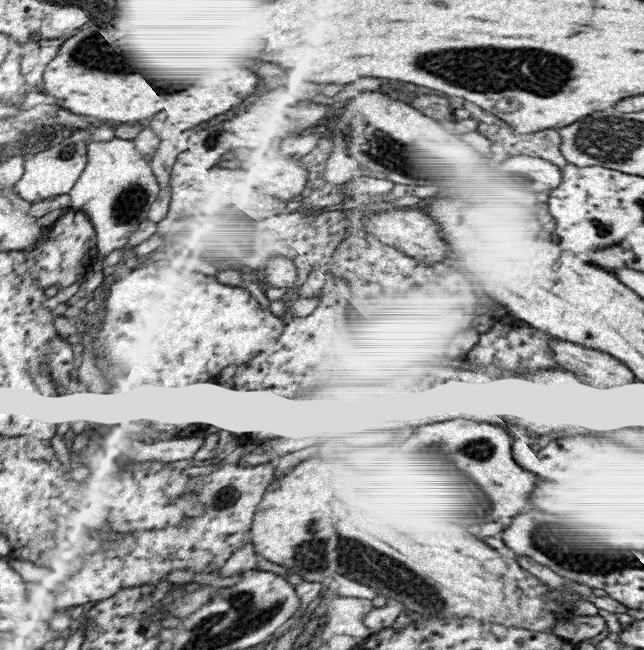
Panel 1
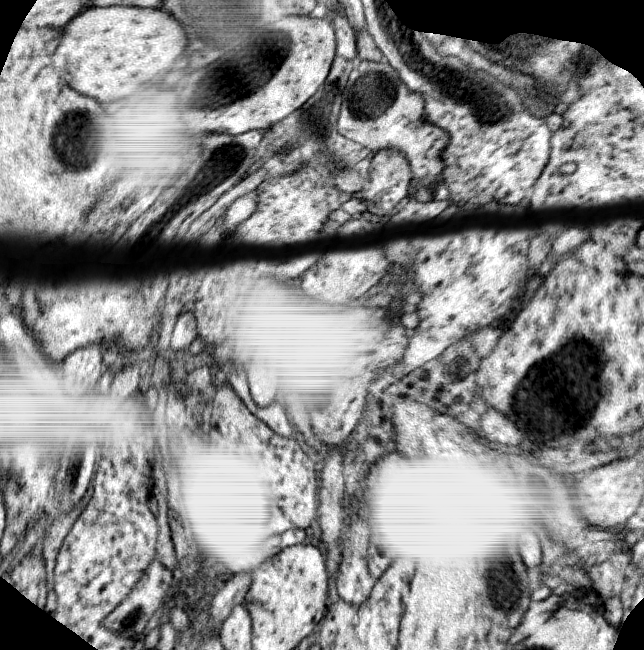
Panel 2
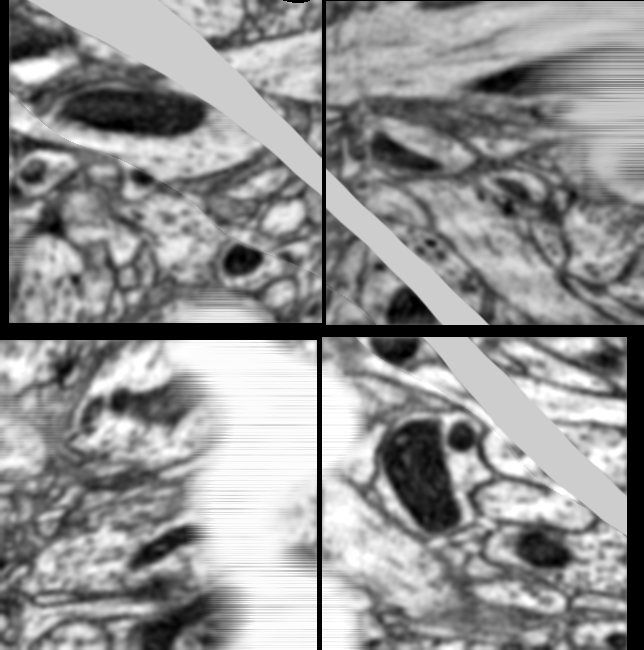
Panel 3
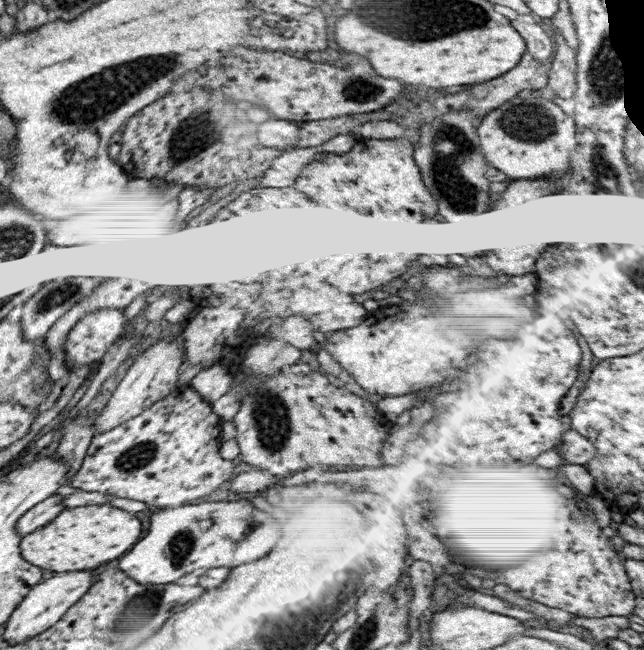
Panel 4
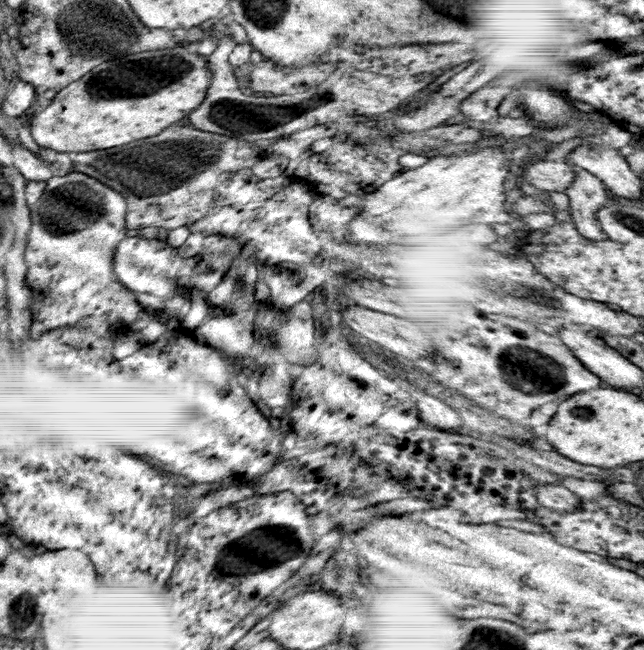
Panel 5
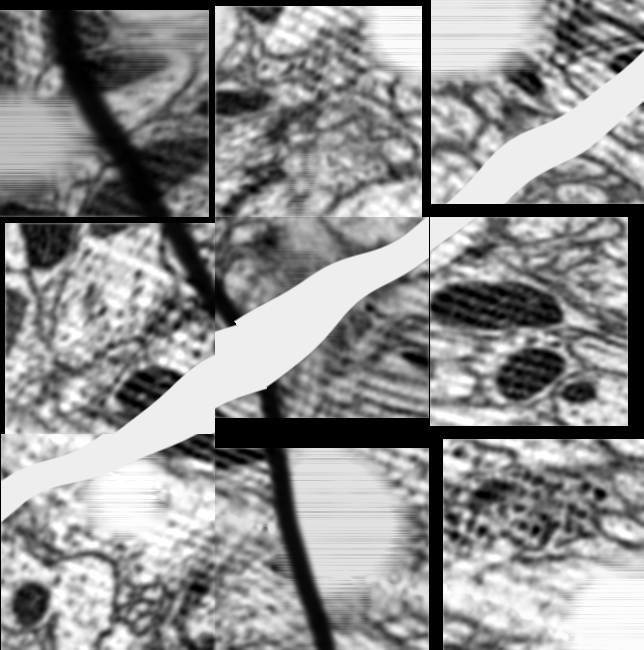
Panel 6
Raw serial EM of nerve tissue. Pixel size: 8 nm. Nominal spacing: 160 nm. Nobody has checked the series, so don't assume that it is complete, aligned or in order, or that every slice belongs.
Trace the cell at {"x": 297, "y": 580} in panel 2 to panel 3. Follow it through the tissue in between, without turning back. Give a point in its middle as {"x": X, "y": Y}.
{"x": 605, "y": 455}

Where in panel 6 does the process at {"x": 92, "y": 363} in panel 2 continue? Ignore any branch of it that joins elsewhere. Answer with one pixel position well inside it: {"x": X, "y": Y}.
{"x": 582, "y": 195}

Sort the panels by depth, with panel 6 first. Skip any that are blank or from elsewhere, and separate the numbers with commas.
6, 5, 2, 4, 1, 3

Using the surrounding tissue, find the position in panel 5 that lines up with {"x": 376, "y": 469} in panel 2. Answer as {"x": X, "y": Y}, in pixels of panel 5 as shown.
{"x": 420, "y": 462}

